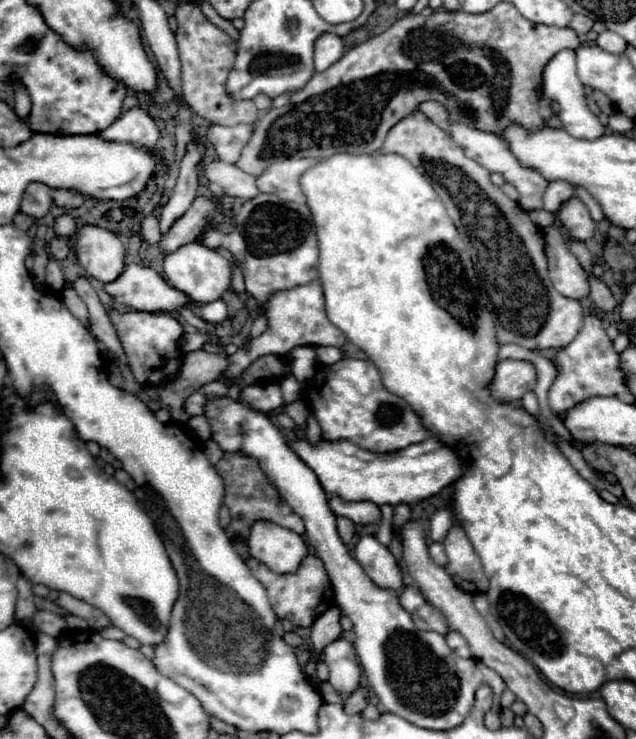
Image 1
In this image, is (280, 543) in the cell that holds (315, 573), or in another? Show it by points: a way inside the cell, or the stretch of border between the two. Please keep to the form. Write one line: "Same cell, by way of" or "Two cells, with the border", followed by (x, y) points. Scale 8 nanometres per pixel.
Two cells, with the border (252, 557), (266, 564), (267, 568), (270, 568), (273, 572), (290, 574), (299, 569), (304, 557), (307, 557), (308, 553), (310, 553)

